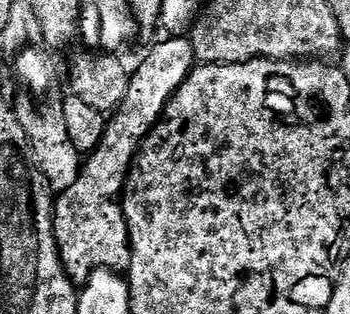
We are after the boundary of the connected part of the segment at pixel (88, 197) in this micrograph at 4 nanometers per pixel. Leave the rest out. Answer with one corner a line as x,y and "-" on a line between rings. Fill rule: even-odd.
168,36
165,42
160,42
148,55
139,59
134,76
130,80
130,92
126,92
124,99
115,107
114,113
108,118
108,128
100,147
87,155
81,165
79,174
55,199
54,225
56,227
56,245
60,247
60,260
64,263
69,278
73,283
83,284
95,270
115,270
124,272
132,265
132,244
130,241
130,218
126,213
125,203
120,202
120,193
125,193
126,183
130,178
130,171
138,157
138,151
144,144
148,133
160,123
164,116
164,109
168,101
176,94
180,85
190,77
197,65
196,53
192,47
192,39
188,36

